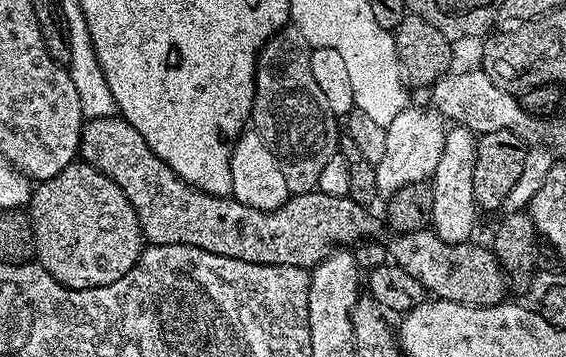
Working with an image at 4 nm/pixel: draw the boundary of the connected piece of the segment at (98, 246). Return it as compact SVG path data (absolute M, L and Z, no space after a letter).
M68 165L59 171L59 175L40 182L32 190L27 214L34 233L36 264L68 289L90 289L115 283L115 279L123 279L123 275L127 275L127 271L131 271L141 257L143 238L135 207L131 207L127 195L123 195L115 182L90 165Z

